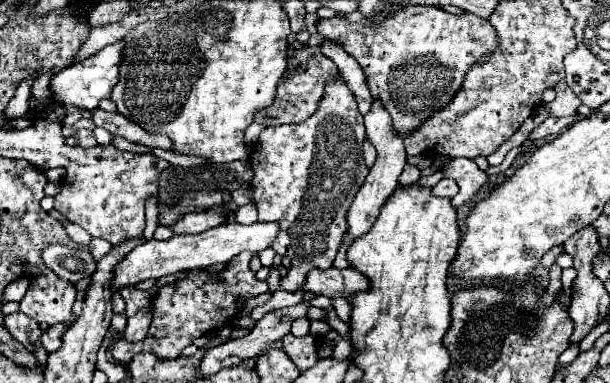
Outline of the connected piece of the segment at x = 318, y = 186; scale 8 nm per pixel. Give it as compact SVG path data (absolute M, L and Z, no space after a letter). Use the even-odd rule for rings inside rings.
M342 77L334 79L328 85L328 91L324 99L320 101L316 115L312 115L310 119L298 125L266 127L260 133L260 139L254 145L254 153L250 159L252 171L254 171L254 181L252 181L254 205L258 207L260 221L280 223L280 233L278 233L278 239L272 243L272 249L278 255L284 255L290 259L290 269L286 277L280 279L280 287L284 291L296 293L304 285L304 279L312 269L324 271L332 267L334 257L340 249L340 235L344 235L348 207L368 175L368 167L362 157L364 137L366 137L364 119L358 111L354 95L350 93Z

